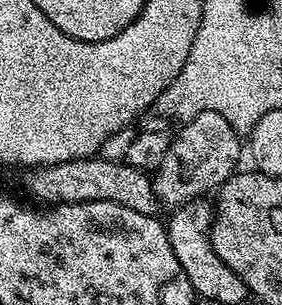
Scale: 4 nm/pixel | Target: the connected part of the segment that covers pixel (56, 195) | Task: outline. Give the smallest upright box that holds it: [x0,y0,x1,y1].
[23,159,162,216]

